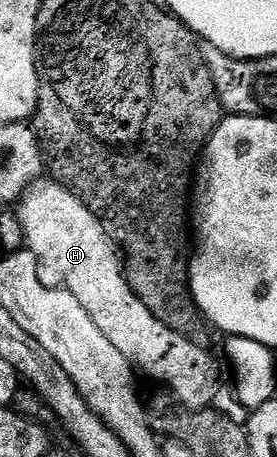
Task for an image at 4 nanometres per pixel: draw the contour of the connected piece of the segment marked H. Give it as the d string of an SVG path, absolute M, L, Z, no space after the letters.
M51 179L41 180L24 194L18 216L27 252L36 258L39 268L49 269L56 276L55 284L78 299L90 319L98 323L98 331L126 355L132 366L165 385L183 408L207 409L213 404L216 365L208 358L209 350L170 331L170 327L150 315L128 286L102 223L69 189L63 189Z

